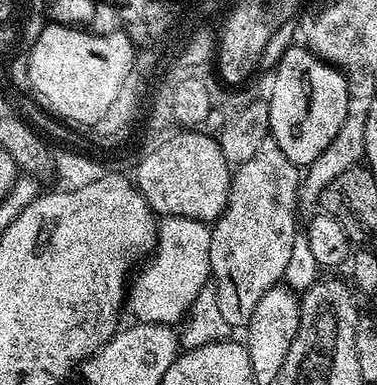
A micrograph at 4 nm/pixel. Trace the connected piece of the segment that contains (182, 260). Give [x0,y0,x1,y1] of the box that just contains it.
[127,217,212,326]

